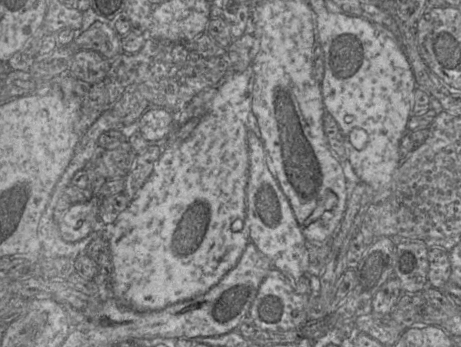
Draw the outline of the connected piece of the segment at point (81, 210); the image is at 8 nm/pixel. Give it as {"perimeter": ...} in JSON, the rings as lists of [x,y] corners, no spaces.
{"perimeter":[[[92,197],[87,202],[75,203],[58,223],[60,235],[66,242],[78,242],[92,231],[101,235],[104,224],[99,220],[100,200]]]}

